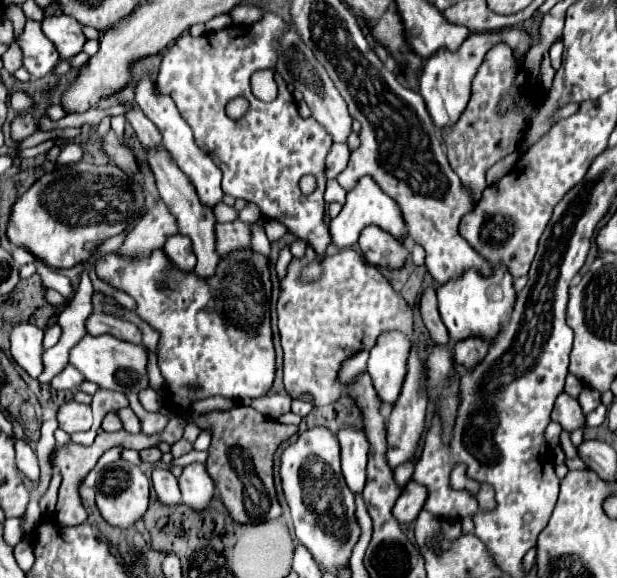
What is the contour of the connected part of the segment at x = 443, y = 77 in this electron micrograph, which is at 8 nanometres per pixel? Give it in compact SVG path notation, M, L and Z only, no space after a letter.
M509 28L503 32L481 32L481 34L473 32L461 44L461 48L457 48L457 52L449 52L447 48L441 48L433 56L429 56L419 78L419 94L423 96L427 110L439 128L447 128L457 122L459 114L465 110L469 102L471 80L477 74L477 68L481 66L487 50L497 42L507 42L511 48L517 48L521 52L531 48L531 38L527 36L527 32L523 32L523 28Z

